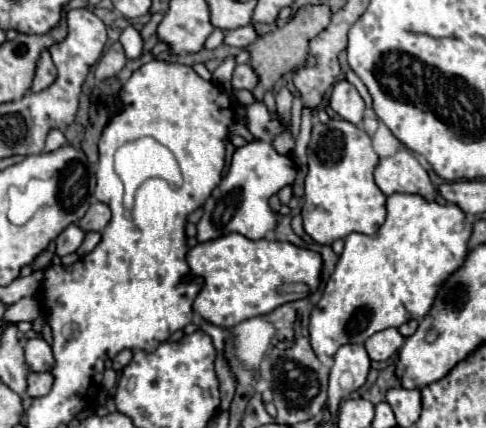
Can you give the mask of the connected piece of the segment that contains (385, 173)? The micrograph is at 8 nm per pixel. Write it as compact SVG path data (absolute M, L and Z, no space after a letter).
M399 149L391 157L381 157L375 167L375 183L385 193L419 193L425 199L435 199L435 187L419 163L419 159L409 149Z

